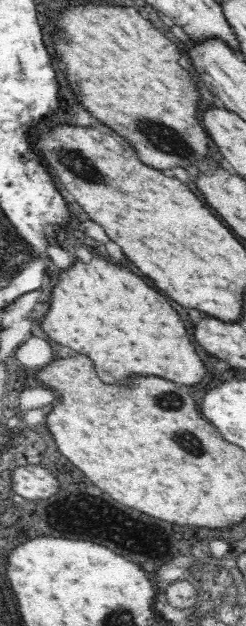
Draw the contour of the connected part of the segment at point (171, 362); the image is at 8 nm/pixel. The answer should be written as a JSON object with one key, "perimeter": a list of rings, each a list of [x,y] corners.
{"perimeter":[[[97,254],[90,262],[75,259],[72,264],[59,273],[58,282],[52,286],[51,304],[42,317],[41,328],[53,342],[88,356],[99,378],[107,384],[125,382],[127,386],[131,380],[123,378],[131,374],[161,376],[191,387],[205,378],[205,366],[191,344],[187,328],[159,292],[125,266]]]}

